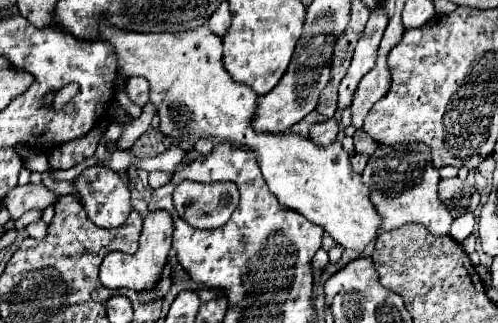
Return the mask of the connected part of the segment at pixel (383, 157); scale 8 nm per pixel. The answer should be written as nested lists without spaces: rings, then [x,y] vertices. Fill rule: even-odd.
[[[402,143],[394,147],[380,145],[368,159],[362,181],[370,189],[370,201],[382,217],[380,233],[398,229],[406,223],[420,223],[432,235],[448,235],[452,225],[450,211],[438,199],[438,169],[432,165],[430,149],[424,143]]]

